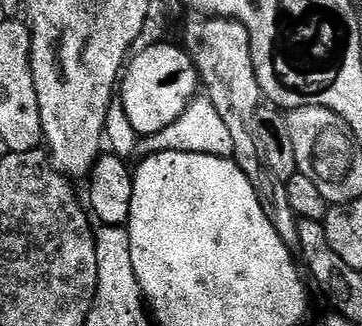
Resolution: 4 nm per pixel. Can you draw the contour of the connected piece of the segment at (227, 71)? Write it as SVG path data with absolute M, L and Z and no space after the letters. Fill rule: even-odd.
M193 16L185 26L185 42L183 49L189 53L197 69L197 76L204 93L215 104L215 112L223 124L227 124L227 132L231 132L231 144L234 162L257 190L261 206L266 216L273 222L275 232L291 248L298 245L298 217L288 206L288 200L282 187L269 175L269 169L261 159L253 135L255 112L263 105L261 85L255 76L255 68L251 60L251 44L247 36L247 28L233 18L210 18L208 16Z

